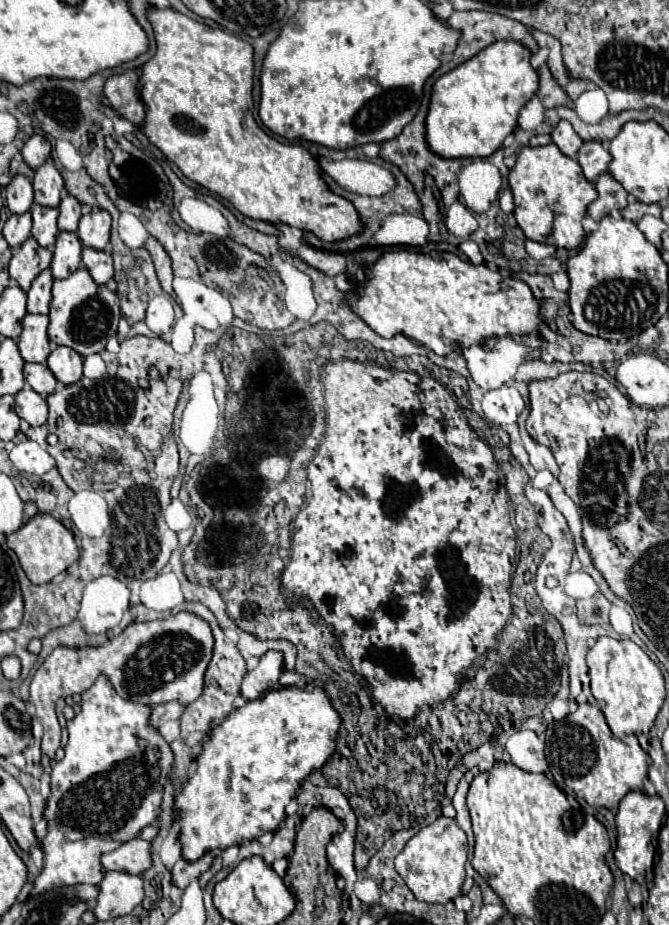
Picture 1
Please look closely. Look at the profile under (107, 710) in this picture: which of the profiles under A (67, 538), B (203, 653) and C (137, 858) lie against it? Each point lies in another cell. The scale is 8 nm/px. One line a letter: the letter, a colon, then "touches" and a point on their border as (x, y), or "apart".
A: apart
B: touches (116, 692)
C: touches (113, 850)

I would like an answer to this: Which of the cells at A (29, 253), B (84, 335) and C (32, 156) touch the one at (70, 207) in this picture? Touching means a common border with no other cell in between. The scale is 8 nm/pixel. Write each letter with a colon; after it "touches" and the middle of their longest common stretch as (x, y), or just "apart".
A: apart
B: apart
C: apart

